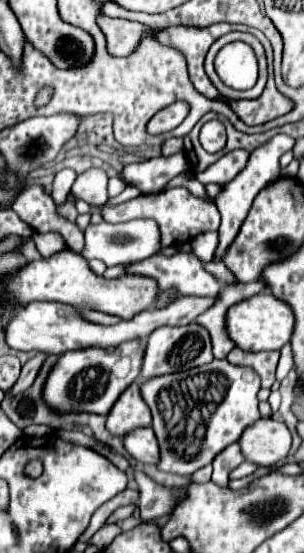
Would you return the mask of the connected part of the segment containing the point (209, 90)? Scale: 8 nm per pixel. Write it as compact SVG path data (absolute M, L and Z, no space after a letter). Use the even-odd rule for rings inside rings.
M213 24L211 28L199 28L199 30L197 28L169 28L167 32L161 32L159 34L159 40L163 44L171 44L171 46L179 48L185 54L187 64L189 64L189 76L191 76L191 82L197 88L197 92L201 92L203 96L207 96L211 100L217 100L219 98L217 96L217 88L207 78L207 74L203 70L203 60L205 60L207 50L211 48L211 44L217 38L221 38L223 34L233 32L233 30L251 32L265 46L267 62L271 66L271 62L273 62L273 50L271 50L269 40L259 30L249 28L249 26L239 26L239 24Z

